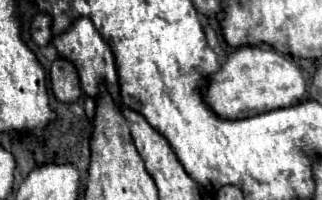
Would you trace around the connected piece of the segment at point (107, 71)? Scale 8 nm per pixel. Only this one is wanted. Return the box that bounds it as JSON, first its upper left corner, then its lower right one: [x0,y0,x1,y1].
[52,18,120,106]

